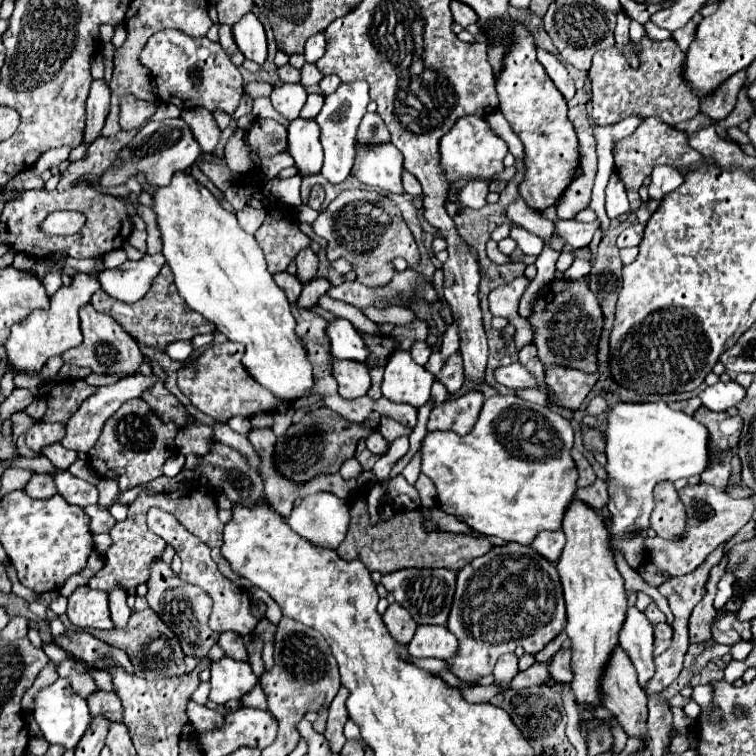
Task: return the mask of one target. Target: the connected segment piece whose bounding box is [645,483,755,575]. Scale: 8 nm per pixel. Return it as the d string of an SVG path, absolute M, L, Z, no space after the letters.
M705 483L687 485L679 491L679 499L685 505L687 511L687 527L683 537L679 539L663 539L663 537L647 537L645 539L645 551L647 559L665 573L671 575L685 575L699 567L703 559L719 545L729 541L749 519L755 511L753 503L747 499L731 499L725 495L723 489L709 487Z

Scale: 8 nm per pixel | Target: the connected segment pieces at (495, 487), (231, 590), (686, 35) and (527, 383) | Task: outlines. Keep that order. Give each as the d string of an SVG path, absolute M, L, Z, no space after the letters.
M495 395L495 397L489 397L485 403L483 403L483 409L477 417L477 423L473 425L473 429L463 437L463 435L457 435L453 431L429 431L425 435L425 439L421 441L421 473L425 473L437 487L437 499L439 499L439 507L445 511L445 513L451 513L455 515L459 521L467 523L469 527L477 529L479 533L485 533L485 535L495 535L495 537L501 537L501 539L507 539L507 541L517 541L521 545L531 545L531 541L535 539L535 535L539 531L555 531L555 529L561 529L561 519L563 519L563 513L567 509L567 505L571 503L571 499L575 499L575 481L577 481L577 469L575 469L575 463L569 455L573 447L573 429L571 429L571 423L549 411L547 407L537 407L535 403L529 403L529 401L523 401L519 399L517 395Z
M151 507L147 511L147 525L149 529L163 537L169 545L173 545L173 549L177 551L177 555L181 557L183 561L183 567L181 567L181 573L179 577L191 585L197 585L201 587L213 601L213 609L211 609L211 617L209 617L209 627L217 633L223 633L223 631L235 631L239 635L249 635L253 631L253 627L257 625L257 619L251 615L249 611L249 595L247 591L241 591L235 583L231 583L227 577L223 577L215 565L215 561L211 559L209 555L209 547L197 539L195 535L191 535L173 515L169 515L167 511L161 511L157 507Z
M689 21L685 27L681 27L681 29L677 29L677 31L673 33L673 39L677 41L677 45L679 45L683 51L691 45L691 41L693 41L693 37L695 37L695 29L697 29L697 25L695 25L693 21Z
M511 363L507 367L495 367L493 369L495 381L509 387L509 389L519 389L519 387L537 387L535 377L521 365L521 363Z

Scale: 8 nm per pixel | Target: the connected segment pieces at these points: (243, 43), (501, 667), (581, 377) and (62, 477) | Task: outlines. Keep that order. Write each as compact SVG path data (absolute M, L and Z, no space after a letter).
M245 13L235 25L233 25L233 39L239 47L239 51L263 65L267 59L267 37L265 37L265 29L263 23L253 15L253 13Z
M515 653L503 655L503 657L497 661L495 669L493 669L495 681L499 681L501 685L507 685L507 683L515 677L515 673L517 673L517 655L515 655Z
M545 367L547 387L553 393L553 401L567 409L579 409L587 393L597 381L597 373L585 375L567 367Z
M57 469L55 473L49 473L53 477L53 483L57 485L59 495L63 495L71 505L79 505L79 507L87 507L87 505L95 505L99 499L97 487L71 475L69 471L61 471Z

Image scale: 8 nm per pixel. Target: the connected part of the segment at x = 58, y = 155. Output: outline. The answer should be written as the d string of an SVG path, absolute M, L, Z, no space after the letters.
M67 147L63 149L53 149L53 151L47 151L33 167L31 167L31 171L35 173L35 175L41 175L43 171L47 171L47 169L51 169L51 167L59 167L59 163L61 161L65 161L69 157L69 151L67 151Z

